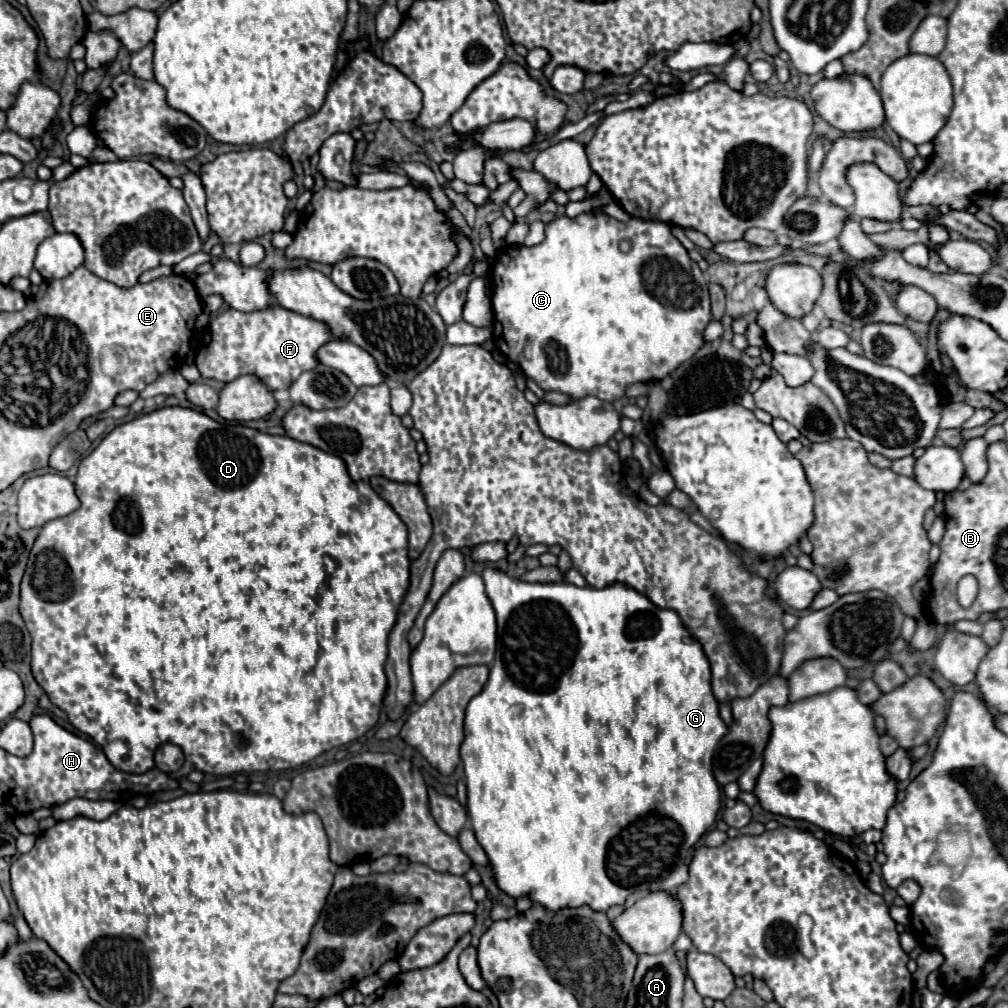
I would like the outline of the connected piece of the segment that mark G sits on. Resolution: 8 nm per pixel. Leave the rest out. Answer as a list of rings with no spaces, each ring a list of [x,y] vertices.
[[[492,566],[484,568],[482,580],[486,584],[486,594],[488,594],[494,610],[496,610],[496,620],[498,620],[498,648],[496,648],[496,656],[494,656],[494,662],[490,666],[490,676],[488,676],[488,682],[486,682],[484,690],[468,702],[466,720],[464,720],[464,734],[466,734],[466,738],[464,738],[462,748],[460,748],[460,756],[465,773],[465,784],[468,786],[468,816],[470,816],[470,822],[472,822],[476,840],[484,848],[484,852],[486,852],[486,856],[490,860],[492,874],[494,874],[494,880],[496,880],[498,888],[504,894],[512,896],[514,900],[518,900],[522,896],[528,896],[532,902],[540,904],[542,908],[548,908],[550,912],[558,912],[560,908],[580,908],[580,906],[590,906],[596,912],[606,912],[610,906],[616,906],[616,904],[622,906],[626,902],[626,896],[630,892],[636,892],[636,888],[642,882],[648,882],[650,876],[668,876],[674,870],[674,866],[684,864],[686,858],[688,858],[688,854],[690,854],[690,850],[698,844],[698,840],[716,822],[716,814],[720,810],[720,786],[716,784],[716,780],[712,776],[712,756],[714,756],[714,750],[716,750],[720,738],[728,732],[728,728],[726,728],[726,724],[720,718],[718,702],[716,702],[716,698],[712,694],[712,688],[710,688],[710,664],[708,664],[708,660],[706,660],[706,656],[702,652],[700,642],[690,636],[690,632],[684,628],[684,624],[680,622],[680,618],[678,618],[676,612],[672,612],[672,610],[660,610],[646,596],[642,596],[642,594],[626,588],[624,584],[606,586],[602,590],[592,588],[592,586],[578,588],[578,586],[568,584],[568,582],[558,582],[558,584],[528,584],[528,582],[520,582],[516,578],[510,578],[506,572],[502,572],[498,568],[492,568]]]

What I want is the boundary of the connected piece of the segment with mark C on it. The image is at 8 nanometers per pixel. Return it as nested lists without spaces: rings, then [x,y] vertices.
[[[580,214],[576,218],[554,218],[546,224],[546,240],[538,246],[506,246],[498,252],[494,260],[494,270],[490,276],[492,284],[492,310],[494,310],[494,344],[508,356],[514,364],[522,368],[522,372],[532,378],[542,390],[556,390],[572,400],[580,400],[584,396],[596,396],[604,402],[614,402],[624,396],[630,384],[642,382],[648,384],[652,380],[664,380],[670,372],[674,372],[680,364],[690,360],[702,346],[704,346],[704,328],[712,320],[710,312],[710,296],[708,296],[708,282],[702,278],[698,264],[694,262],[694,278],[692,278],[692,260],[686,248],[670,234],[670,226],[666,222],[652,222],[630,218],[628,222],[618,222],[606,214]]]

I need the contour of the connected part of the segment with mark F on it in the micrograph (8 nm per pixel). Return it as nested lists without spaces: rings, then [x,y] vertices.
[[[278,304],[256,312],[238,312],[228,308],[210,320],[202,334],[194,364],[202,378],[214,378],[220,382],[232,382],[240,374],[256,374],[268,390],[274,392],[290,388],[302,372],[316,368],[320,364],[316,352],[332,340],[346,338],[336,338],[328,324],[290,312]]]

